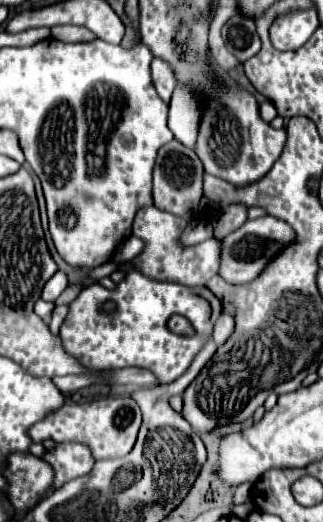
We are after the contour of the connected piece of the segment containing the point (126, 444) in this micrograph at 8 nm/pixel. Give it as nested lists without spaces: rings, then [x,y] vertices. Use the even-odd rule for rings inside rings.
[[[105,397],[105,399],[95,399],[91,403],[65,403],[59,407],[59,411],[51,411],[47,419],[41,419],[27,431],[33,441],[43,441],[43,439],[53,439],[55,443],[63,441],[79,441],[91,447],[95,459],[107,459],[107,457],[123,457],[127,455],[135,441],[137,433],[141,427],[141,411],[139,405],[131,397]]]

